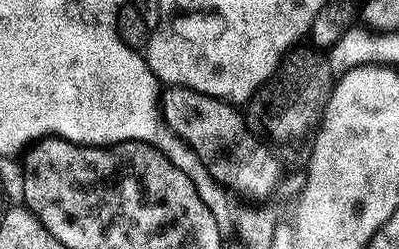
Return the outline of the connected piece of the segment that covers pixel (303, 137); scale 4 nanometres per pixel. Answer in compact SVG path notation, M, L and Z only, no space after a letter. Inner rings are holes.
M302 48L291 49L282 58L277 71L254 92L244 109L251 133L270 146L279 162L294 165L290 167L302 167L309 162L318 128L322 125L322 113L334 92L336 80L329 60L317 48Z

